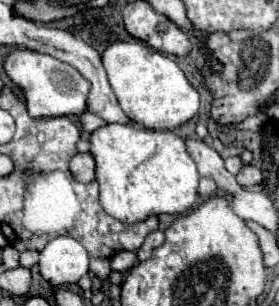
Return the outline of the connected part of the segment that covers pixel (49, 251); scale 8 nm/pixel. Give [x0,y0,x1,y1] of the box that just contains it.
[40,238,88,286]

